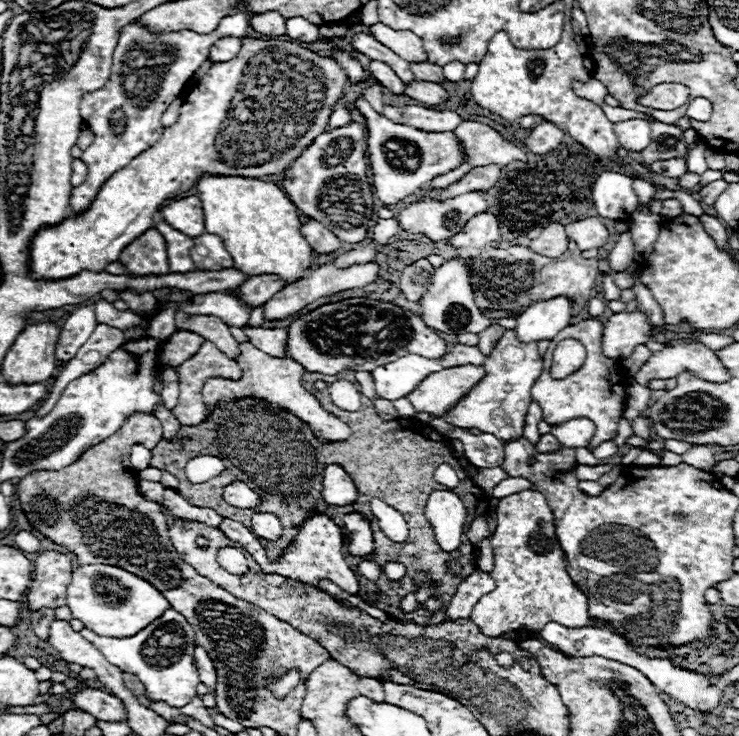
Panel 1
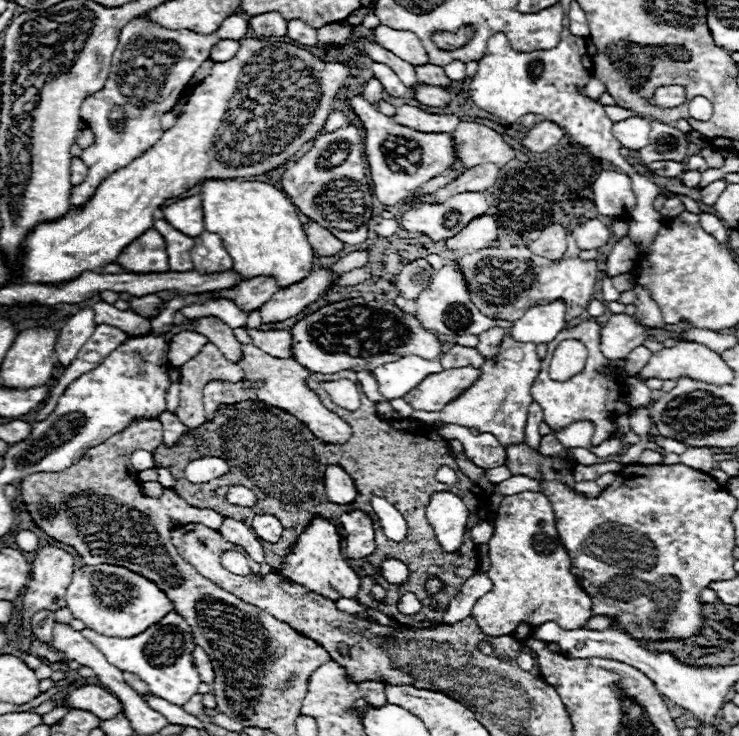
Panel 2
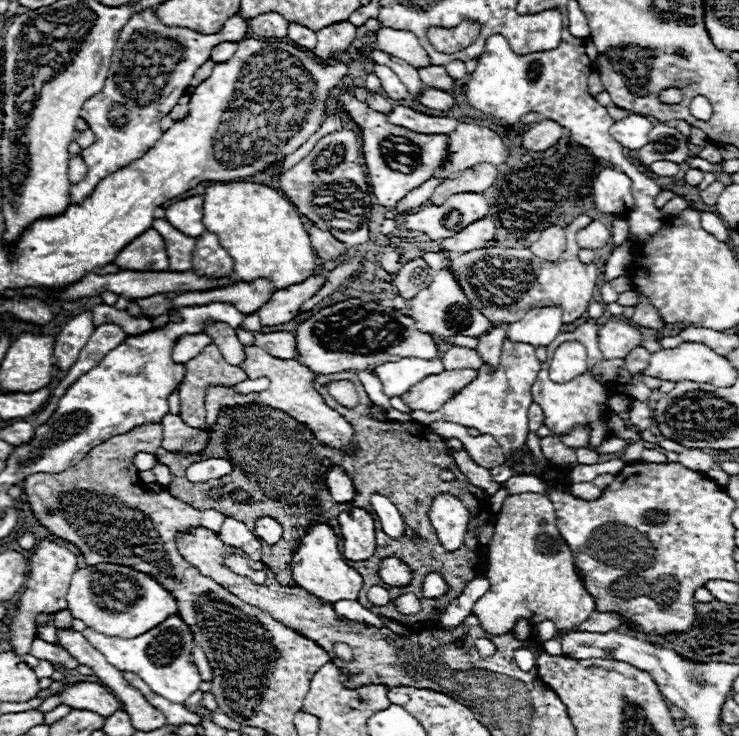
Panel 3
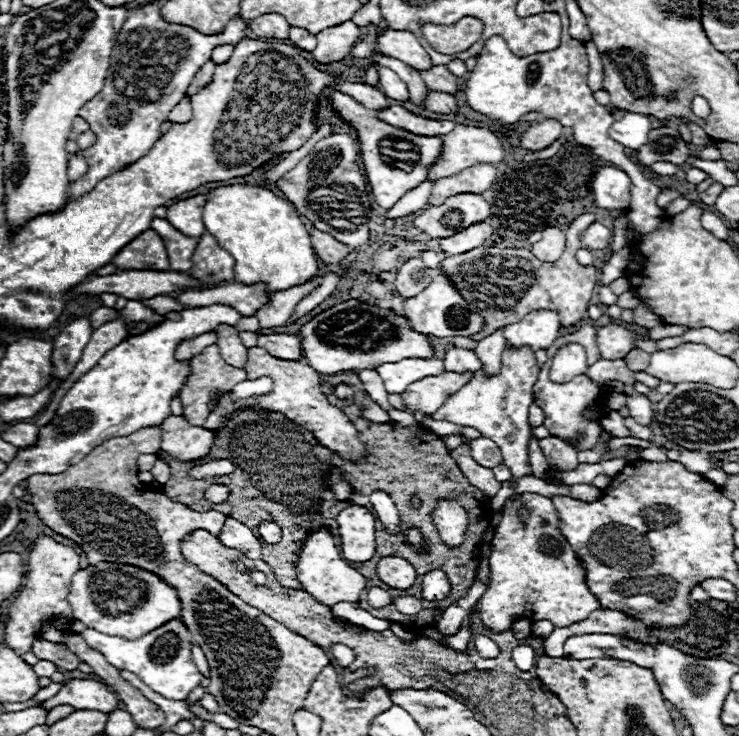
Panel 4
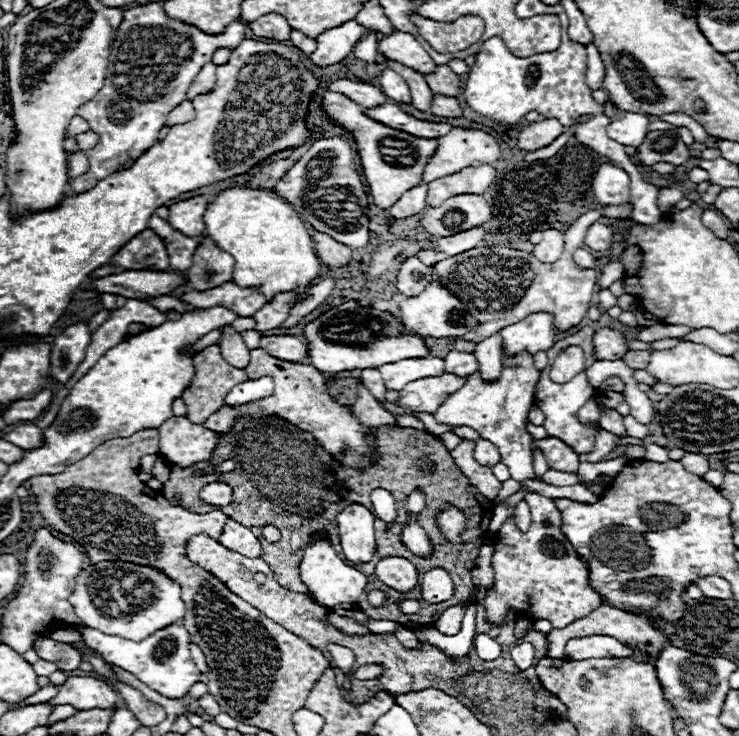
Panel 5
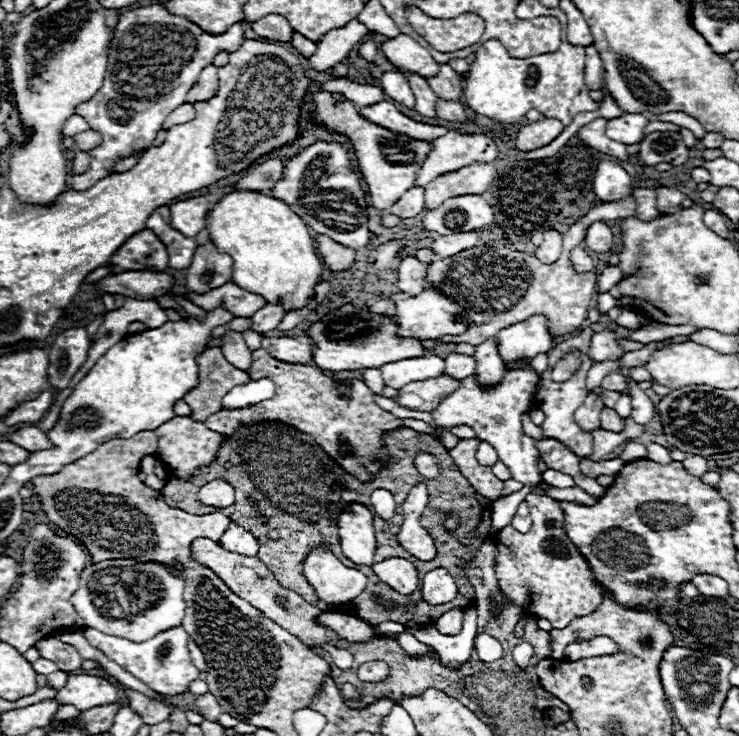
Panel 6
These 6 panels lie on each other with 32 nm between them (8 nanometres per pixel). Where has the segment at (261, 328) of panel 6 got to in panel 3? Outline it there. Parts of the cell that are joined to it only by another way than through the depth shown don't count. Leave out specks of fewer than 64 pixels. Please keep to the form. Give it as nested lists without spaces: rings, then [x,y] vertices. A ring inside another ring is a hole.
[[[316,272],[310,278],[306,278],[302,284],[294,284],[290,288],[274,292],[274,296],[258,310],[262,326],[282,324],[290,318],[294,318],[300,310],[300,306],[310,300],[326,282],[324,272]]]

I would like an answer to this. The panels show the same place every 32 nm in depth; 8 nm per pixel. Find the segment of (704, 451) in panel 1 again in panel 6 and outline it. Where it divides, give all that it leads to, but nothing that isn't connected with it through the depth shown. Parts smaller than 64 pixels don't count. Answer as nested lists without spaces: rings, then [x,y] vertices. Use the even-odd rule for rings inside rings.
[[[688,454],[688,458],[684,458],[682,464],[684,464],[684,468],[686,468],[690,474],[694,474],[694,476],[702,476],[702,474],[708,472],[708,462],[706,462],[706,458],[704,458],[704,456],[698,456],[698,454]]]

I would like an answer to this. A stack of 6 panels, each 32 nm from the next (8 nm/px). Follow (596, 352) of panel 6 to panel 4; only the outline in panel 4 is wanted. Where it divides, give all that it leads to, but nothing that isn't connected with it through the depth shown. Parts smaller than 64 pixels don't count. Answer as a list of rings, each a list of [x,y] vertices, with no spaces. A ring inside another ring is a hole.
[[[606,324],[598,328],[596,342],[604,360],[616,360],[624,358],[634,348],[634,342],[638,338],[640,336],[624,324]]]

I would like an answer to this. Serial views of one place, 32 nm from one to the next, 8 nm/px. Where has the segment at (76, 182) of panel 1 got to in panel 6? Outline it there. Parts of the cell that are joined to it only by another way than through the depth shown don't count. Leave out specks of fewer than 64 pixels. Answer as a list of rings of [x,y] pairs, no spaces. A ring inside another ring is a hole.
[[[76,152],[74,154],[74,160],[72,160],[72,176],[78,176],[78,174],[84,174],[90,166],[90,158],[86,152]]]

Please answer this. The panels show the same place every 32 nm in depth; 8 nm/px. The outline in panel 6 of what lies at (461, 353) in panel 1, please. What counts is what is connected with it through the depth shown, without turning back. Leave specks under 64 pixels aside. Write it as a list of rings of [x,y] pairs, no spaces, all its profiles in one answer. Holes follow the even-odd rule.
[[[452,352],[452,354],[446,356],[446,370],[444,370],[444,374],[452,374],[458,380],[464,380],[466,376],[474,374],[474,370],[476,370],[476,362],[474,362],[472,356],[458,354],[458,352]]]

